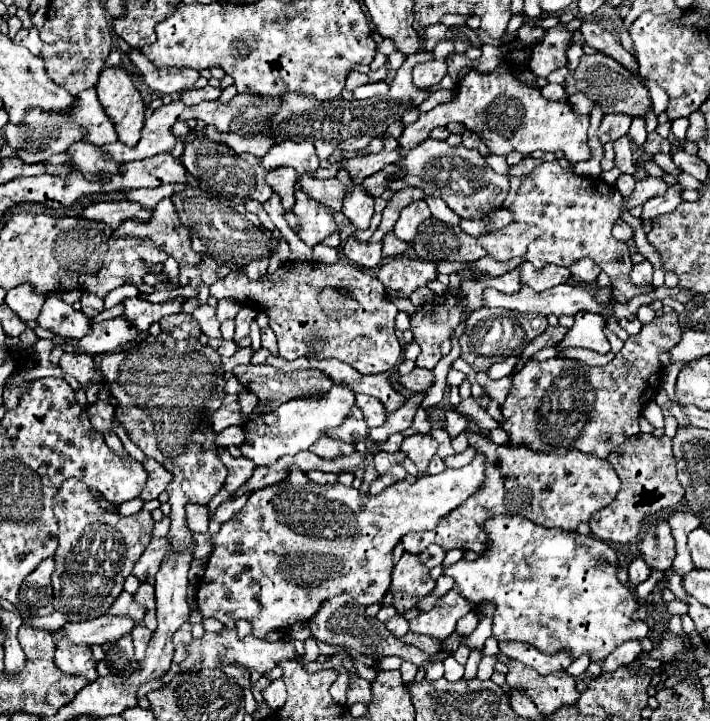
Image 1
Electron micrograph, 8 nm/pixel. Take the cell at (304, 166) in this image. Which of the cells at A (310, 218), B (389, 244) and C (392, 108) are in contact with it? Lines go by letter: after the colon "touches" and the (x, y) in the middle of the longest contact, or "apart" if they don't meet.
A: apart
B: apart
C: touches (294, 141)

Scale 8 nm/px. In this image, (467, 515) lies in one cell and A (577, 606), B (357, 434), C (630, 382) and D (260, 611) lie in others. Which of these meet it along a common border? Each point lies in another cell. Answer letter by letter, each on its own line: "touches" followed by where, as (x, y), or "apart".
A: touches (524, 517)
B: apart
C: touches (554, 452)
D: touches (461, 503)

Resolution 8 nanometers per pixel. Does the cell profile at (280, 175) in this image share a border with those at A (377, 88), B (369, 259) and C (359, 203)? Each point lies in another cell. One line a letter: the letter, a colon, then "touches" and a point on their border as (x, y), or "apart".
A: apart
B: apart
C: apart

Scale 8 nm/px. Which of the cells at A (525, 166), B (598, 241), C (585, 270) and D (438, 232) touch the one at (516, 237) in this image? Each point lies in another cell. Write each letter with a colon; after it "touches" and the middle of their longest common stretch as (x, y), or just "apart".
A: apart
B: touches (524, 222)
C: apart
D: touches (482, 247)

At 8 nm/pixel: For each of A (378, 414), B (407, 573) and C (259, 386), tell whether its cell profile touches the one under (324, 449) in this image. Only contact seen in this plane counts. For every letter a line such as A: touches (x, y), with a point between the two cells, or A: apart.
A: apart
B: apart
C: apart

